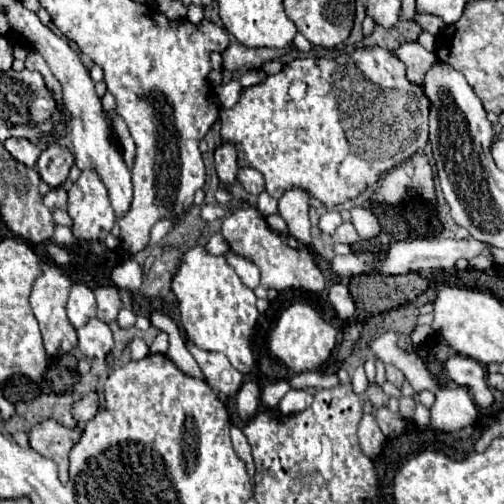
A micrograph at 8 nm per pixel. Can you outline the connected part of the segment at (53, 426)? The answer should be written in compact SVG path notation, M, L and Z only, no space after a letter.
M43 420L35 424L29 432L29 444L35 452L39 452L45 458L51 458L59 466L59 480L67 484L69 474L69 460L67 454L71 446L81 438L81 428L65 428L55 420Z

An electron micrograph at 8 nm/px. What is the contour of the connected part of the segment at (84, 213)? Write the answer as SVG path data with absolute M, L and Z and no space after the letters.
M83 170L73 190L69 190L69 216L73 218L73 234L79 240L105 238L115 226L107 188L99 182L95 170Z

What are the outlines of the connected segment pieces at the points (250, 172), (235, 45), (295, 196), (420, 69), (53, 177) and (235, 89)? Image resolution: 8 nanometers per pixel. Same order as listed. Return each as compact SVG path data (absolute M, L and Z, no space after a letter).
M239 168L237 172L237 178L239 182L243 184L243 188L249 192L249 194L259 194L265 190L265 182L263 182L263 176L255 170L255 168Z
M231 42L227 46L227 50L221 54L223 56L223 70L239 70L239 72L247 72L251 68L261 68L265 62L279 58L283 54L287 54L291 48L247 48L239 42Z
M293 188L289 192L285 192L279 198L279 216L287 222L289 234L293 238L297 238L299 242L303 242L305 246L311 244L311 236L309 236L309 194L303 188Z
M418 42L405 43L396 51L397 58L407 64L407 78L413 84L421 84L427 70L435 64L436 54L426 50Z
M49 144L37 160L39 176L51 188L59 188L67 180L71 166L73 166L73 154L69 152L67 146L61 144Z
M231 80L229 84L217 86L215 88L215 100L217 100L219 108L235 106L235 102L239 100L239 92L241 92L241 84L237 84L237 80Z

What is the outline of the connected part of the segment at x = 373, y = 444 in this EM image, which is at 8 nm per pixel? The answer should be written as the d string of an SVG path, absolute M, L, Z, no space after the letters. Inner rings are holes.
M365 414L359 424L359 444L363 454L369 458L375 458L381 452L383 442L385 442L385 436L381 434L373 414Z

